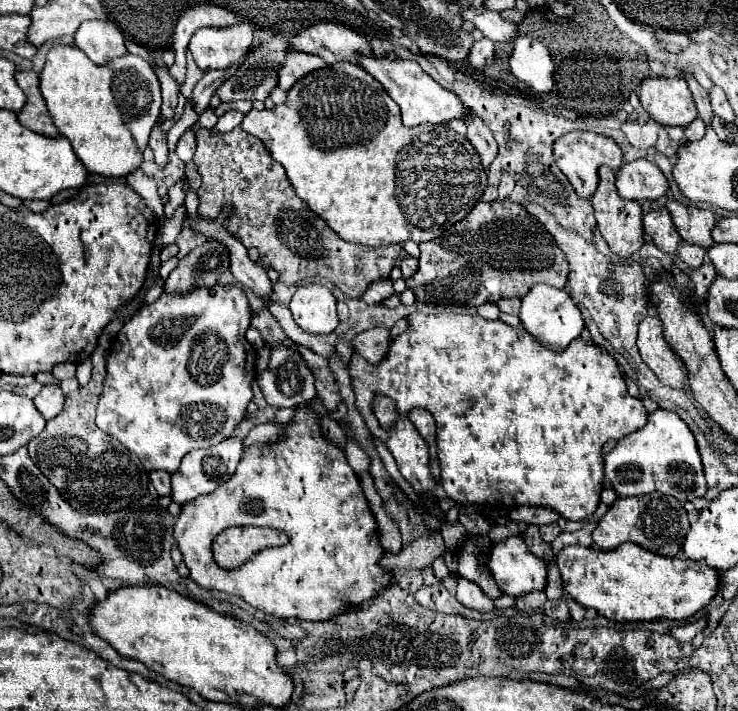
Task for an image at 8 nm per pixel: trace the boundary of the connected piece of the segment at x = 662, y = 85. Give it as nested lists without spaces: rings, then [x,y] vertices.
[[[645,79],[639,101],[643,109],[663,127],[687,127],[697,119],[697,107],[687,83],[675,79]]]

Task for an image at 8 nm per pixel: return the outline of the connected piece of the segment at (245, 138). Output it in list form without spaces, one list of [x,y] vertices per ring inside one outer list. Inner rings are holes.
[[[197,127],[197,151],[195,151],[195,155],[193,155],[193,163],[197,165],[199,175],[201,175],[201,179],[203,179],[203,183],[201,183],[201,187],[199,187],[199,191],[197,191],[197,193],[199,193],[199,201],[201,201],[201,203],[199,203],[199,211],[197,211],[199,217],[203,217],[203,219],[217,219],[219,213],[221,213],[221,209],[223,209],[223,205],[225,205],[225,203],[233,203],[233,205],[235,205],[235,213],[233,213],[229,219],[223,221],[225,229],[227,229],[235,239],[239,239],[247,249],[249,249],[249,247],[255,247],[255,249],[259,251],[261,263],[265,263],[267,267],[275,269],[275,271],[279,273],[279,281],[283,281],[285,285],[297,285],[297,283],[301,283],[301,281],[305,281],[305,279],[329,281],[329,283],[333,283],[335,287],[339,287],[347,297],[361,299],[361,295],[367,291],[367,287],[369,287],[373,281],[377,281],[377,279],[387,279],[387,277],[389,277],[389,273],[391,273],[395,261],[397,261],[397,259],[401,257],[401,253],[403,253],[403,243],[385,245],[385,247],[365,247],[365,245],[357,245],[357,243],[345,243],[341,237],[337,237],[337,233],[333,233],[333,229],[329,229],[329,225],[325,225],[325,221],[321,221],[321,217],[317,217],[317,215],[309,209],[309,205],[307,205],[303,199],[297,197],[297,193],[291,189],[291,183],[289,183],[289,179],[287,179],[287,175],[285,175],[285,169],[283,169],[277,161],[273,161],[273,157],[269,157],[269,151],[261,145],[261,141],[257,141],[255,137],[249,137],[241,127],[235,127],[235,129],[229,131],[229,133],[215,133],[215,135],[211,135],[209,131]]]

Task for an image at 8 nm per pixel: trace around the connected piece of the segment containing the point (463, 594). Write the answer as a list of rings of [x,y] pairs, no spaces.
[[[463,577],[457,581],[457,595],[455,597],[465,607],[471,607],[471,609],[477,609],[477,611],[483,611],[483,613],[493,611],[493,601],[489,597],[485,597],[483,591],[475,583],[471,583]]]

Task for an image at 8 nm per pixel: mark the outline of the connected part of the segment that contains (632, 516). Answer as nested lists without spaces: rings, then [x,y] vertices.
[[[655,491],[649,495],[619,497],[609,507],[609,511],[601,517],[597,529],[593,531],[593,543],[599,549],[607,551],[607,549],[615,549],[625,541],[631,541],[647,551],[671,557],[681,553],[681,545],[687,531],[689,531],[689,519],[683,503],[671,495],[663,495]]]

